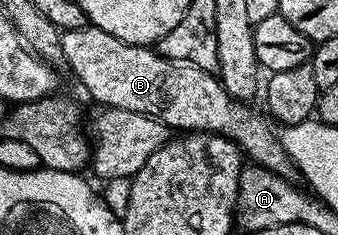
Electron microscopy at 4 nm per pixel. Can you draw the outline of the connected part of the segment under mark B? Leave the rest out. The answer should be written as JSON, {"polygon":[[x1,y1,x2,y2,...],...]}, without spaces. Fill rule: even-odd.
{"polygon":[[91,23,85,29,61,32,60,46,67,68,72,68,73,75,80,80,81,87,97,101,97,106,150,115,172,131,218,133,222,137,229,137,251,164,260,165,266,171,279,177,292,179,297,176,296,164,280,142,279,132,275,128,272,130,273,122,263,112,255,113,251,109,253,107,251,104,237,103,229,97,224,92,224,84,220,82,215,72,185,61,172,61,147,45,131,45,110,35,110,31,102,31]]}

